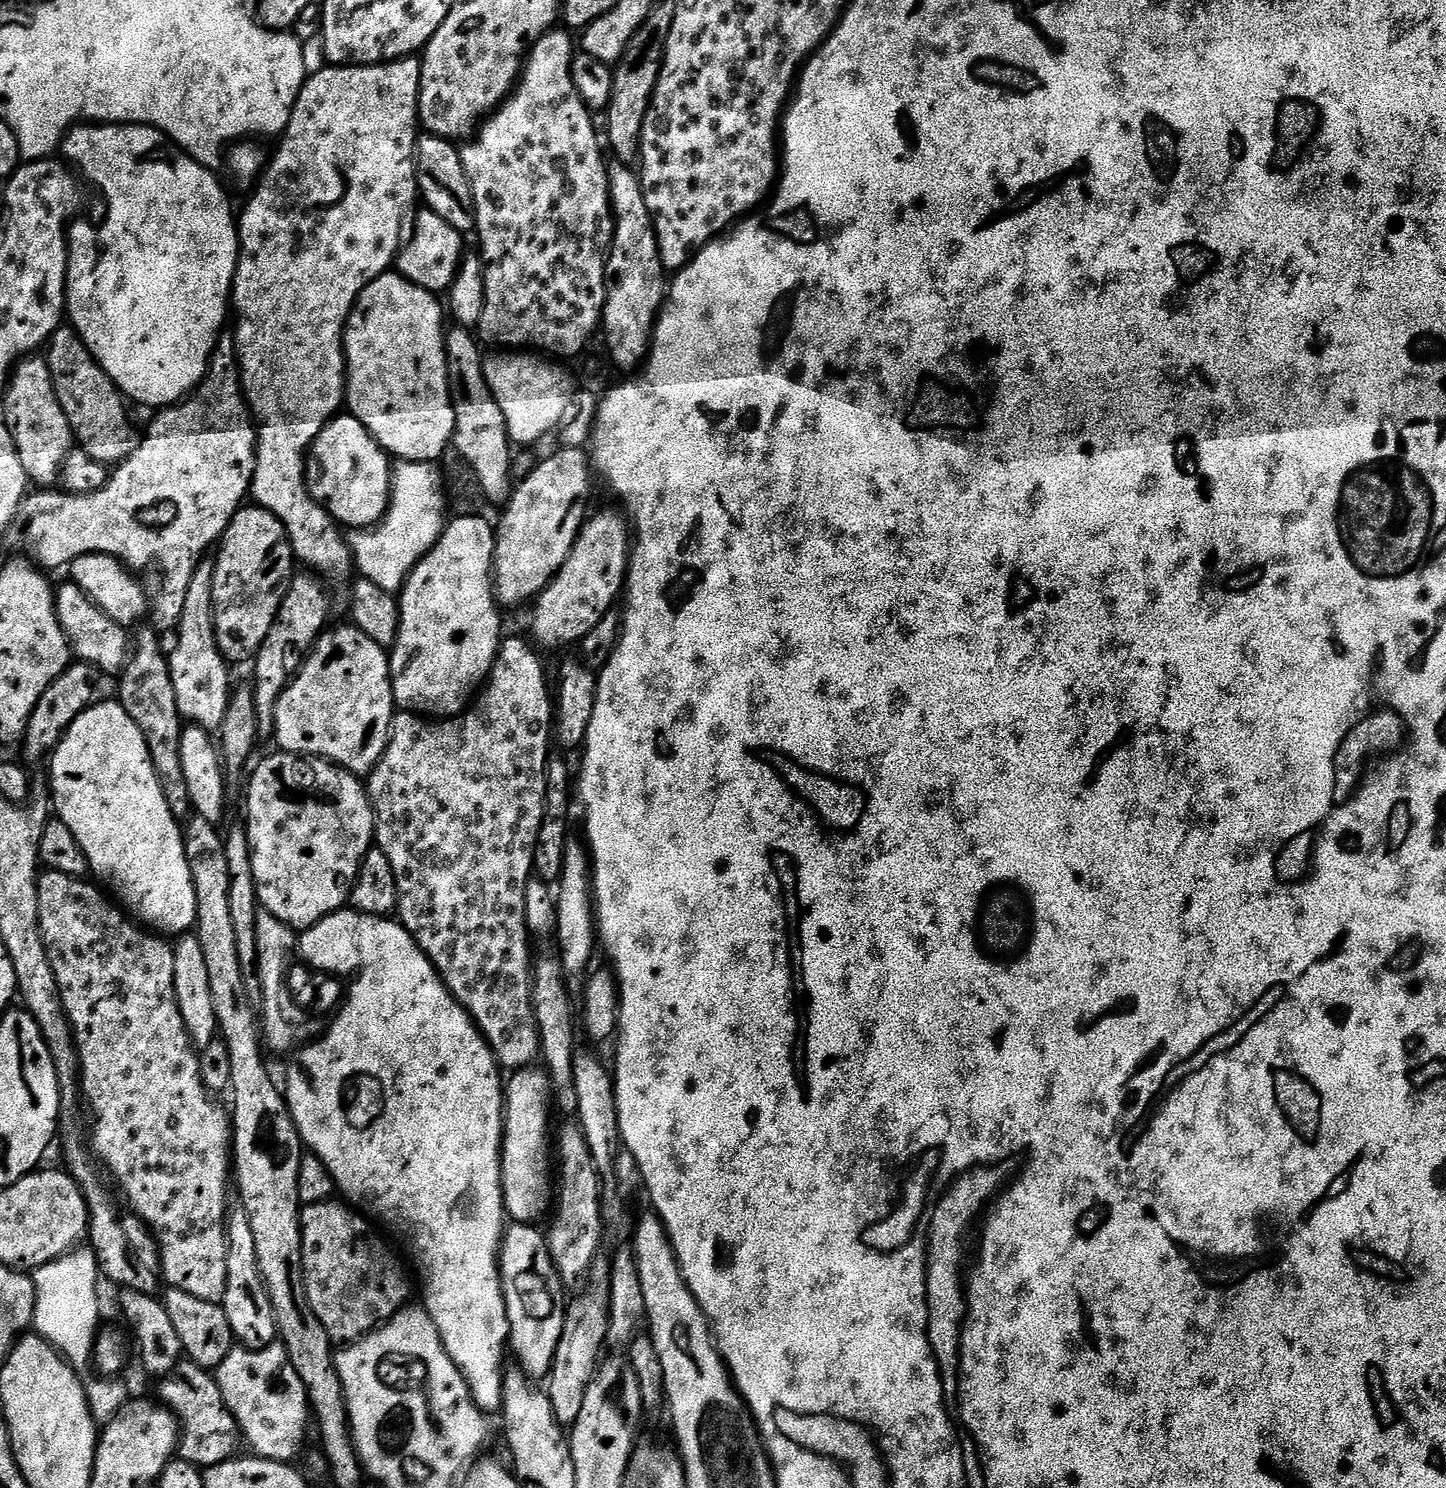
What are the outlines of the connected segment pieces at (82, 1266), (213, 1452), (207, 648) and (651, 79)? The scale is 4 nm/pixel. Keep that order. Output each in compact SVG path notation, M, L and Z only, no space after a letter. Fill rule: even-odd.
M73 1250L68 1255L60 1256L54 1262L35 1269L31 1273L32 1285L36 1288L36 1309L32 1315L32 1328L35 1335L47 1340L61 1354L89 1353L102 1324L100 1322L100 1300L96 1297L96 1276L98 1280L96 1256L90 1250L80 1251Z
M181 1362L159 1384L159 1403L176 1417L179 1459L193 1464L195 1468L207 1470L237 1455L236 1447L241 1447L242 1440L236 1420L225 1407L224 1399L216 1388L215 1375L209 1369Z
M201 563L190 578L190 584L180 605L176 645L167 653L170 682L174 684L174 702L178 704L181 721L207 730L219 729L224 721L230 699L228 688L229 661L216 645L212 629L212 569L211 563Z
M657 3L644 25L630 38L626 50L620 55L612 68L612 93L608 106L603 113L604 128L608 131L606 144L612 147L615 159L620 162L632 162L640 155L640 135L646 120L648 107L654 94L654 86L658 84L660 67L664 64L664 47L672 25L672 8Z

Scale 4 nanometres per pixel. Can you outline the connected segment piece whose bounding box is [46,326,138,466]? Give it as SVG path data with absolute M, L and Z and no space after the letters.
M61 326L49 336L46 359L54 394L70 422L78 447L90 454L92 460L105 466L115 466L127 460L136 449L138 436L132 433L132 424L128 421L127 410L124 409L125 397L93 358L75 328Z

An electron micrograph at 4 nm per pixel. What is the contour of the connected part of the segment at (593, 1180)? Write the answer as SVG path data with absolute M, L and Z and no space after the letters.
M565 1123L560 1137L554 1140L554 1160L560 1163L558 1183L554 1188L554 1211L547 1221L546 1245L552 1264L561 1281L579 1281L587 1273L589 1265L597 1257L602 1225L600 1222L600 1179L590 1158L590 1146L586 1146L584 1132L579 1123Z

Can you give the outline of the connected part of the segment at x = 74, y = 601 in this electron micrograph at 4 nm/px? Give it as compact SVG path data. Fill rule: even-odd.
M65 582L61 588L57 587L54 592L56 598L56 618L60 623L60 629L68 640L68 647L72 649L72 655L77 661L91 664L93 669L104 672L119 673L126 663L126 657L130 652L130 636L127 636L125 625L114 622L95 604L77 584Z

